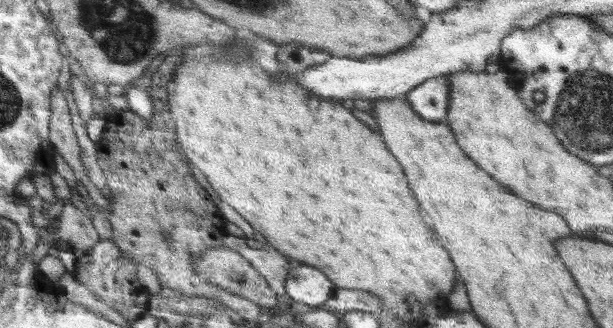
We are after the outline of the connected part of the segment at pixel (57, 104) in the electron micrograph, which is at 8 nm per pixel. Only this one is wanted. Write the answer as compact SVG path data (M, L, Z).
M60 89L53 90L51 105L52 118L51 129L49 130L49 141L53 143L54 147L57 147L57 154L60 154L67 164L71 166L78 182L82 182L95 204L97 206L109 205L110 202L102 196L99 189L91 182L81 160L79 160L81 147L77 144L77 135L73 130L67 95Z

